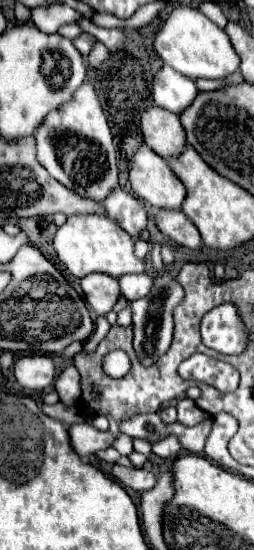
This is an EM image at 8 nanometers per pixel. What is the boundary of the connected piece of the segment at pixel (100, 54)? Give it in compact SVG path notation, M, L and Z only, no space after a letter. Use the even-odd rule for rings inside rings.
M97 42L94 44L92 52L88 54L88 66L90 68L104 68L106 60L108 60L108 48L102 42Z

